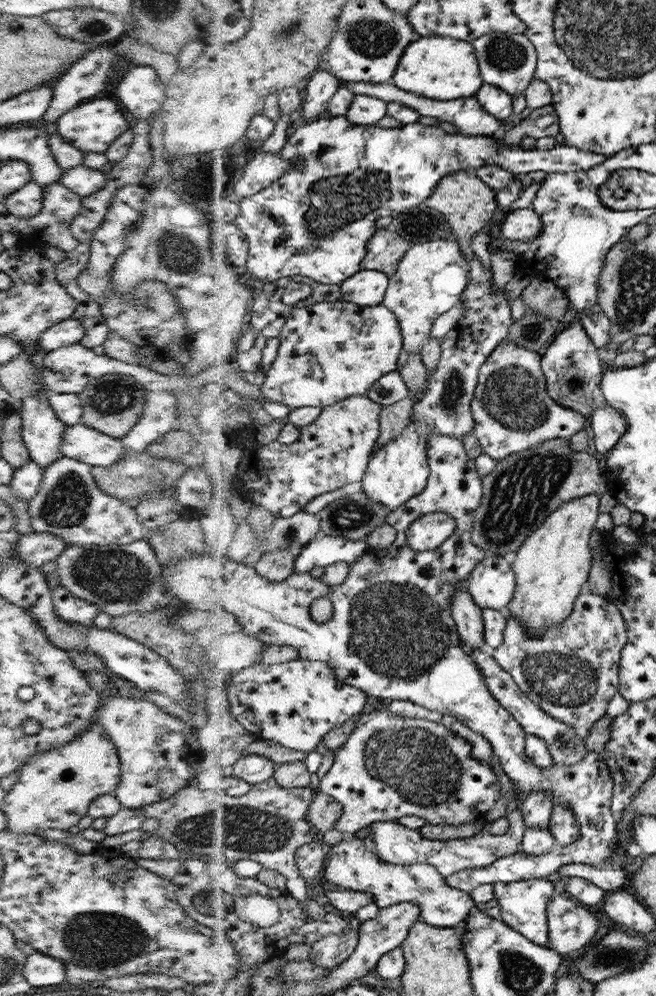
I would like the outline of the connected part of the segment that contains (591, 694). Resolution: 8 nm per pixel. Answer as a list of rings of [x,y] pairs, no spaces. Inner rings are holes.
[[[589,590],[577,598],[573,610],[566,622],[558,626],[550,626],[541,637],[526,634],[522,624],[516,618],[512,618],[509,610],[505,610],[508,620],[508,625],[505,627],[505,640],[492,655],[506,671],[509,671],[528,698],[555,719],[573,726],[579,737],[585,739],[593,726],[606,715],[608,702],[616,696],[616,692],[620,691],[621,653],[629,642],[629,630],[618,607],[608,602],[606,597],[593,594]]]

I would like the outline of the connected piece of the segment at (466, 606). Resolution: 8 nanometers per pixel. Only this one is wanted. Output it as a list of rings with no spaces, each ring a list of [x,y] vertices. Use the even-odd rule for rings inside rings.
[[[463,586],[455,594],[454,618],[460,627],[460,635],[464,647],[482,648],[485,646],[485,620],[482,618],[482,608],[473,601],[473,595]]]

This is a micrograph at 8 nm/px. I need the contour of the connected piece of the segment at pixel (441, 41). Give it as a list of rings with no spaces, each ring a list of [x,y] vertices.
[[[446,36],[420,37],[406,49],[392,83],[400,88],[436,100],[476,97],[484,80],[476,49],[470,42]]]

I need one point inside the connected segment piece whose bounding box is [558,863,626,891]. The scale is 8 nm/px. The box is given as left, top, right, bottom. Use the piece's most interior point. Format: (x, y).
(609, 878)

